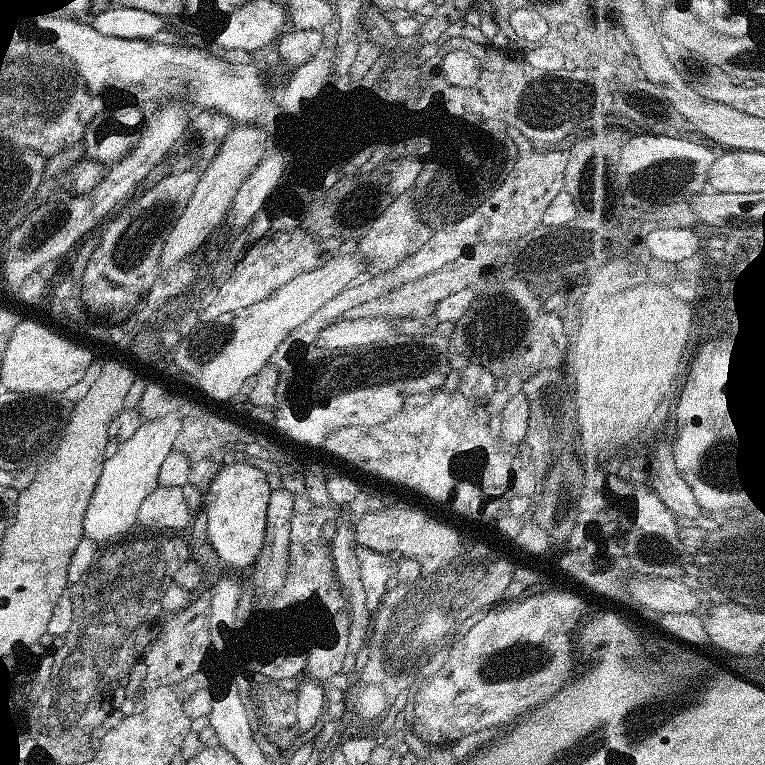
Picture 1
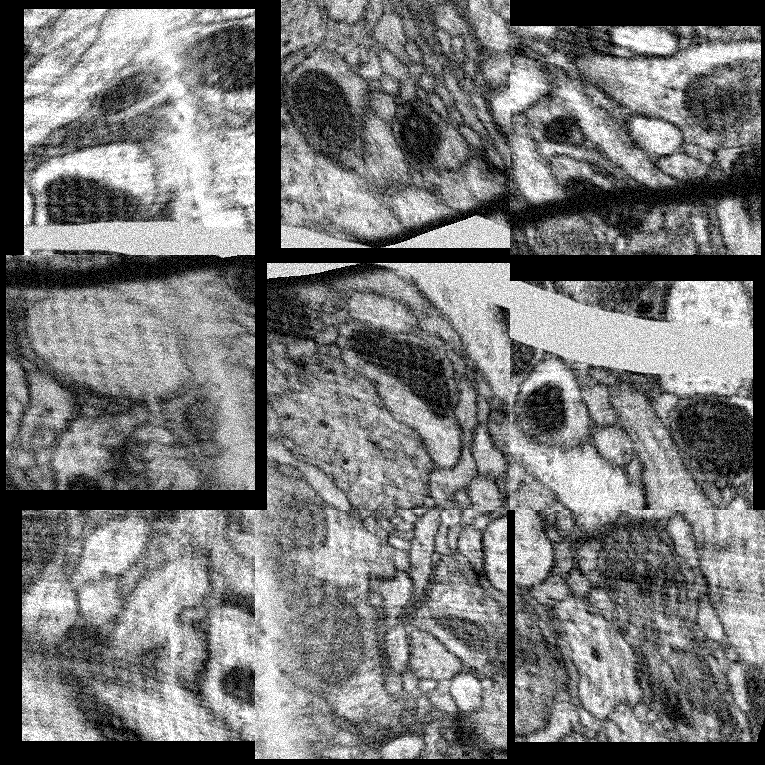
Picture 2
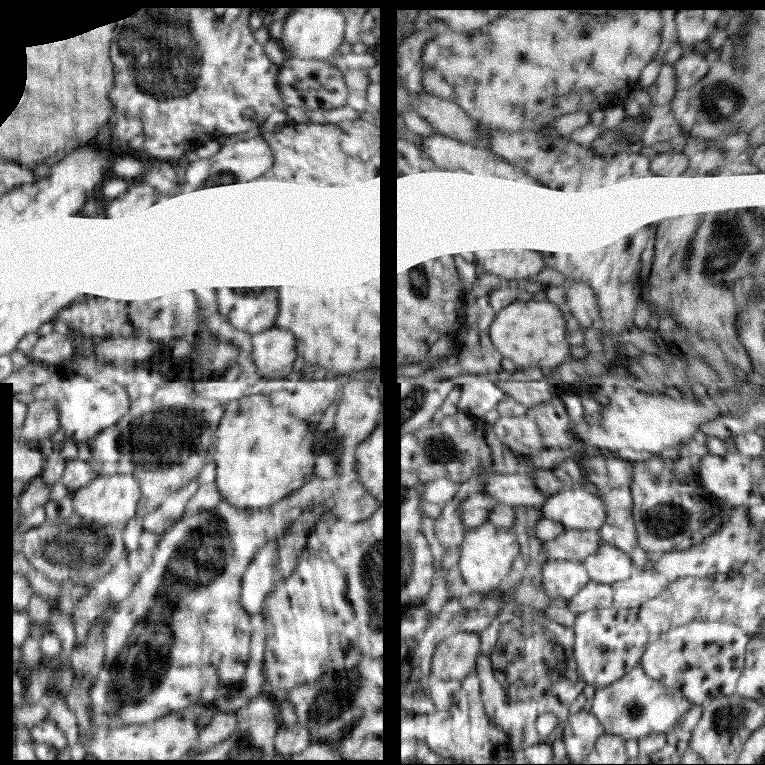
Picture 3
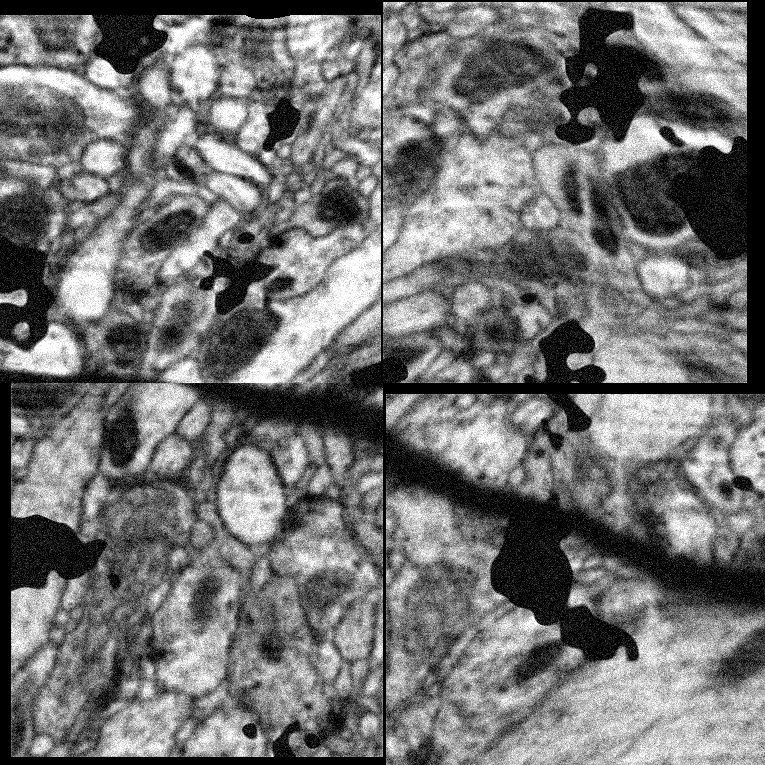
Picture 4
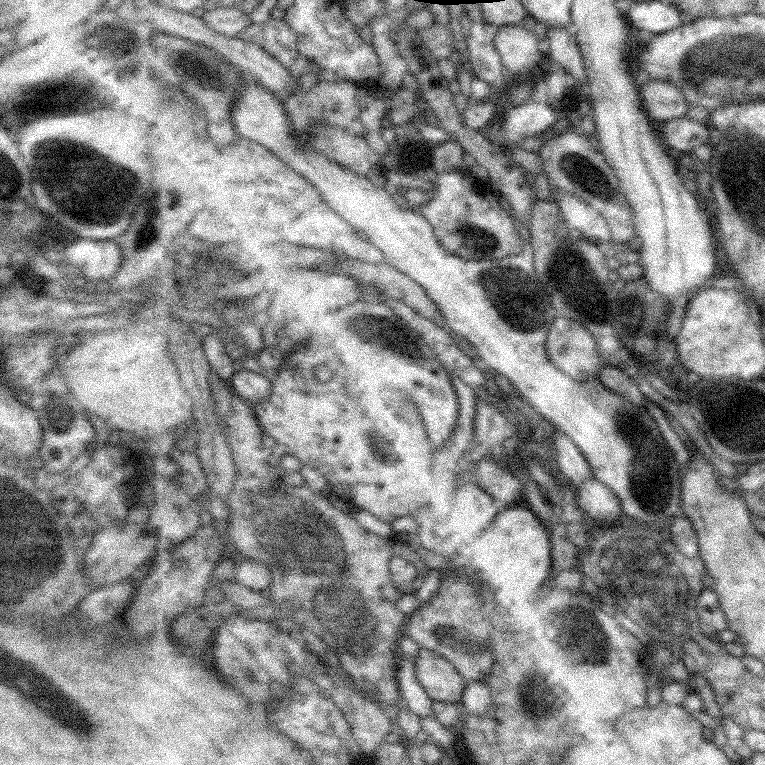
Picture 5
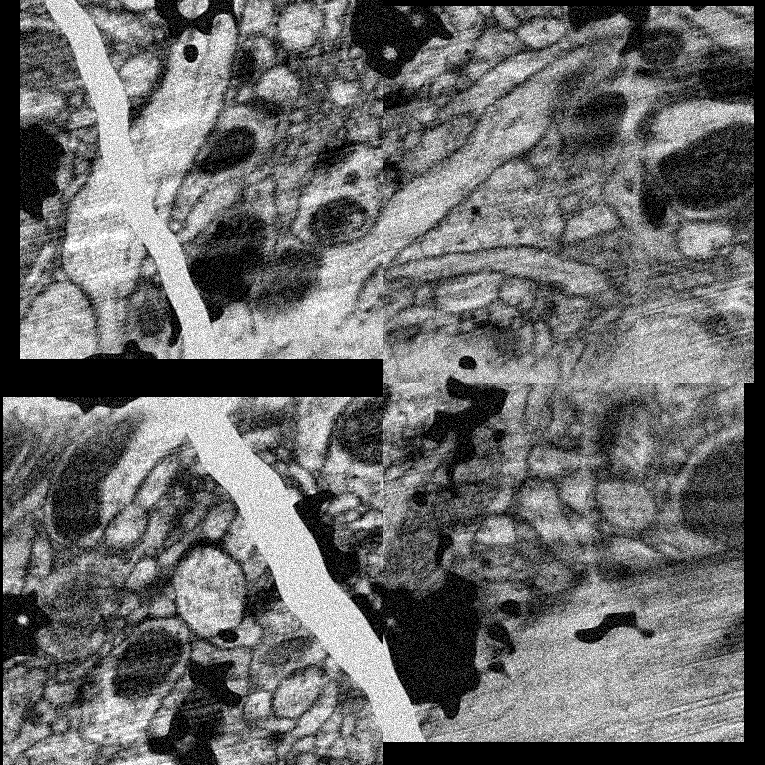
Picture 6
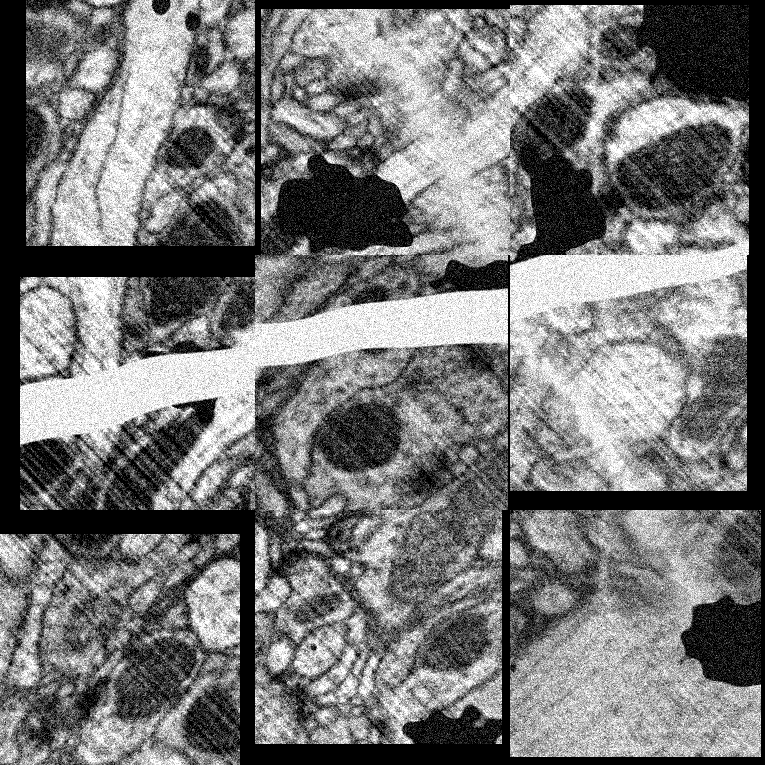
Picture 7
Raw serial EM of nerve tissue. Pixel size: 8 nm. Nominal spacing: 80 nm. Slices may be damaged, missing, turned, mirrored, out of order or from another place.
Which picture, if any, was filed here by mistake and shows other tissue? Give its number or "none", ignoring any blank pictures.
3

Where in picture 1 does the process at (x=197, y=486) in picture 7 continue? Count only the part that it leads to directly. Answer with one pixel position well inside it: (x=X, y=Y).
(x=172, y=471)

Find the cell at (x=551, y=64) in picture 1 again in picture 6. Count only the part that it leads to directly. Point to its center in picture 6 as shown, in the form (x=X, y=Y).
(x=536, y=33)

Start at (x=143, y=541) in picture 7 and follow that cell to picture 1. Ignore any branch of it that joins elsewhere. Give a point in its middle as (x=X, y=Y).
(x=164, y=508)

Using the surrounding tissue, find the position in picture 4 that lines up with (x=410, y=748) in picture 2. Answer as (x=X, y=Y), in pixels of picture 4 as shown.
(x=374, y=731)

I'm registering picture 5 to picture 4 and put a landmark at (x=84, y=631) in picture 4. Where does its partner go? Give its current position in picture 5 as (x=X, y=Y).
(x=708, y=645)

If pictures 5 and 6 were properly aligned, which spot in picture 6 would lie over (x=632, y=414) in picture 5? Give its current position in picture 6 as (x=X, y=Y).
(x=92, y=445)

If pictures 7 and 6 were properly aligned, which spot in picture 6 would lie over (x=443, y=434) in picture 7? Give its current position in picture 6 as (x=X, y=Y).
(x=430, y=391)

